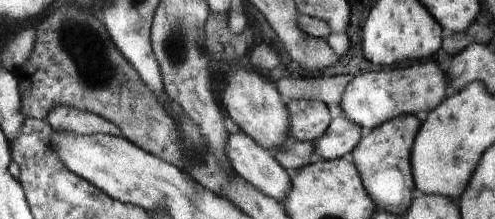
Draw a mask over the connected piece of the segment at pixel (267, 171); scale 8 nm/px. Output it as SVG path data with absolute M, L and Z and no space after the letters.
M231 126L227 137L227 159L235 174L282 203L291 185L287 170L262 145L256 144L242 129Z

